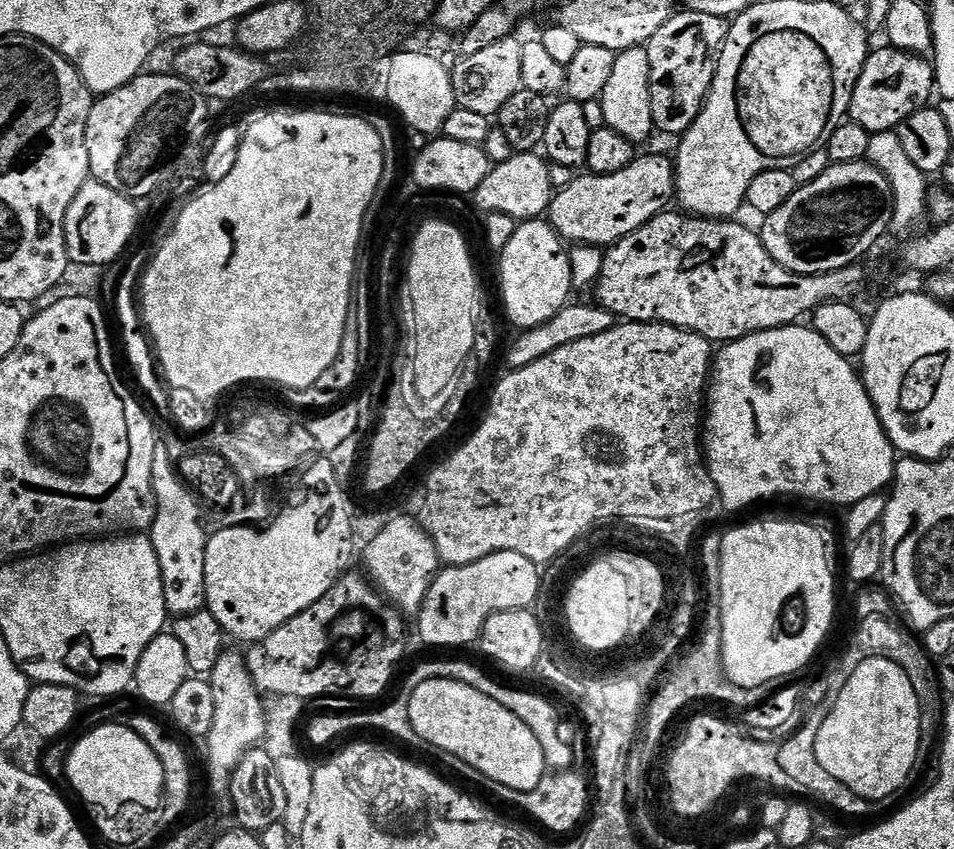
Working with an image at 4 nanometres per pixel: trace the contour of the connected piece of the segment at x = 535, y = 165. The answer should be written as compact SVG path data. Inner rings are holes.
M533 151L517 153L508 160L491 167L479 186L470 194L470 200L487 214L497 212L515 222L541 217L551 204L550 170L547 161Z

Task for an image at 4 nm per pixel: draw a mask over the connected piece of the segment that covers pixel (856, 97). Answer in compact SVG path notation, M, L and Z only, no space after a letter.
M890 46L883 47L860 65L850 88L852 97L848 100L851 123L865 128L869 134L895 130L904 119L927 105L928 95L934 92L934 68L927 59Z

